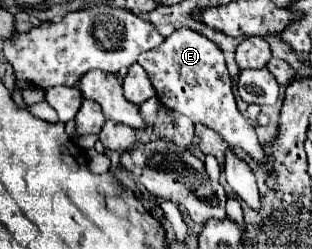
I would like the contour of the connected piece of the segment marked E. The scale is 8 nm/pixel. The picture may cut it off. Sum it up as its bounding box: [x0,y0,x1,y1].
[137,28,265,160]

